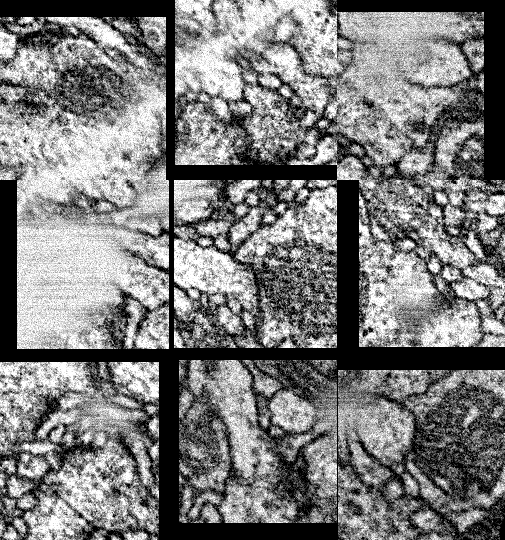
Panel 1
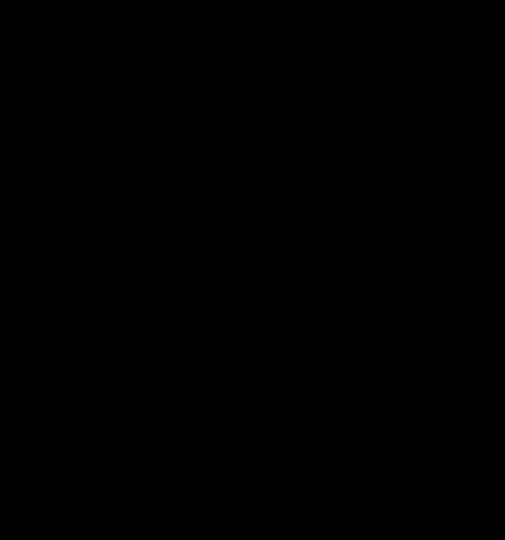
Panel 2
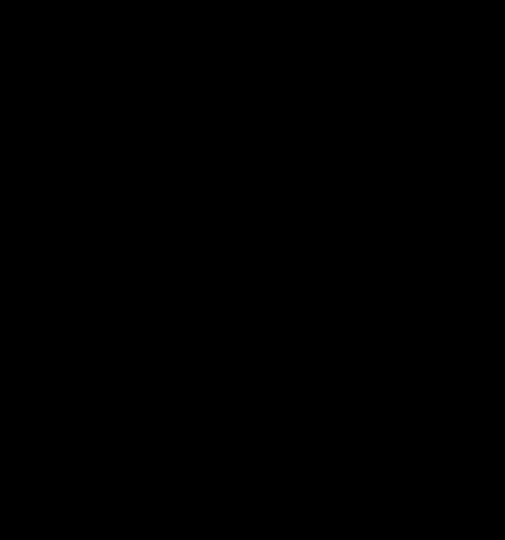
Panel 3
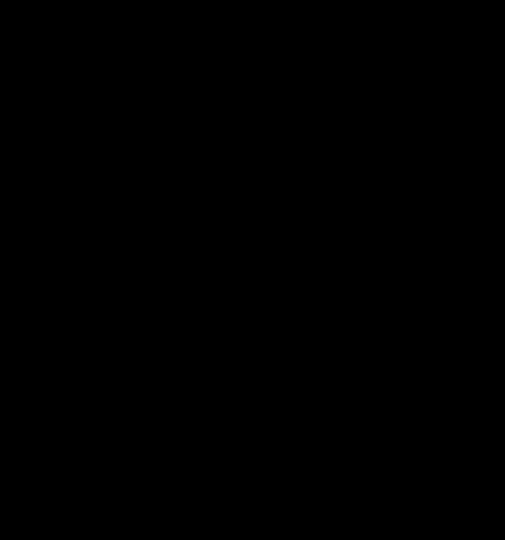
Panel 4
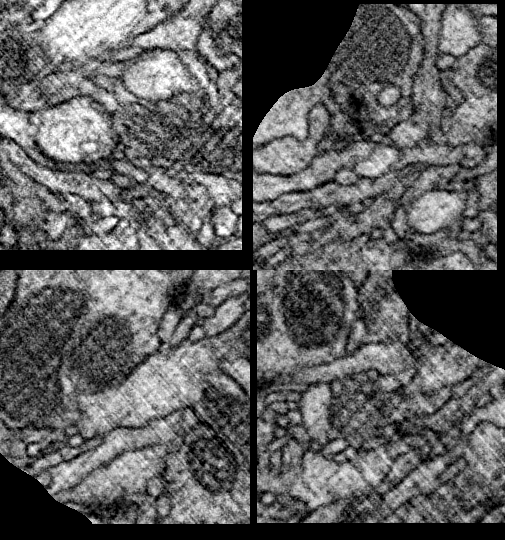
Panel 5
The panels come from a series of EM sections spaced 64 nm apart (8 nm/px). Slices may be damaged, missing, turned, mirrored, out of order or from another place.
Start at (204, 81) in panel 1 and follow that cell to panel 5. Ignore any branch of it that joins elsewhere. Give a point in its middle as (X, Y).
(429, 213)

